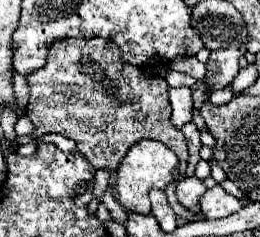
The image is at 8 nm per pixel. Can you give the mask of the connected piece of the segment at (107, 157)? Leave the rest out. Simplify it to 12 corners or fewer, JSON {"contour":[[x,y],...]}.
{"contour":[[105,38],[49,46],[33,136],[115,172],[143,138],[185,166],[167,82]]}

